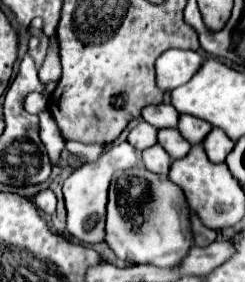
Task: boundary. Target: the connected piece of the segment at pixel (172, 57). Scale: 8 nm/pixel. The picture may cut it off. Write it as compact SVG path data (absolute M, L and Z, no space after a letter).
M168 49L156 61L156 85L162 91L172 91L190 81L200 65L202 57L196 51Z

